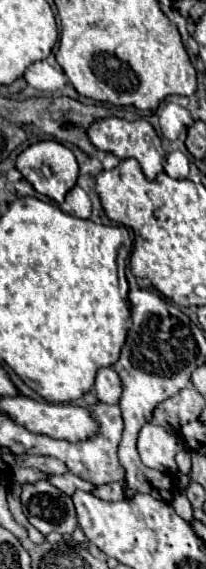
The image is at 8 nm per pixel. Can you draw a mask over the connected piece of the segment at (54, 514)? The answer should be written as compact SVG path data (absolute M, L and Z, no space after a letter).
M37 481L33 485L25 483L21 505L29 523L43 535L53 531L71 535L77 527L77 515L71 497L47 481Z

